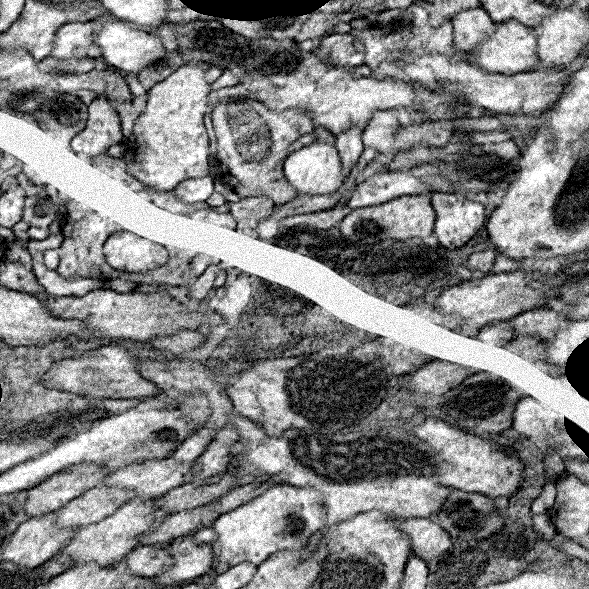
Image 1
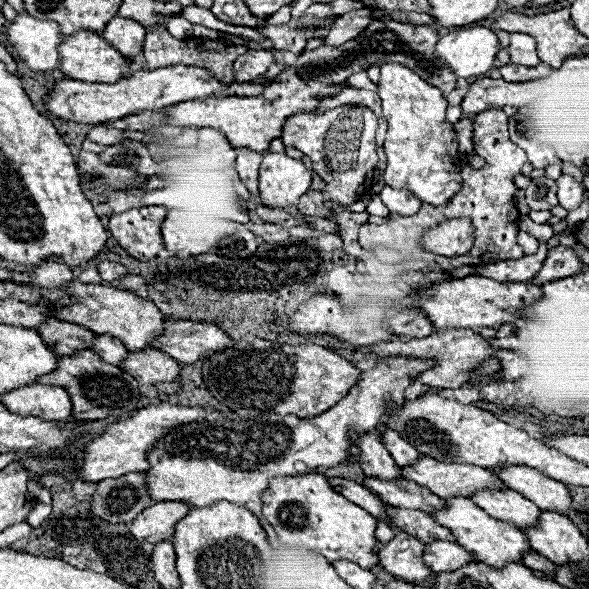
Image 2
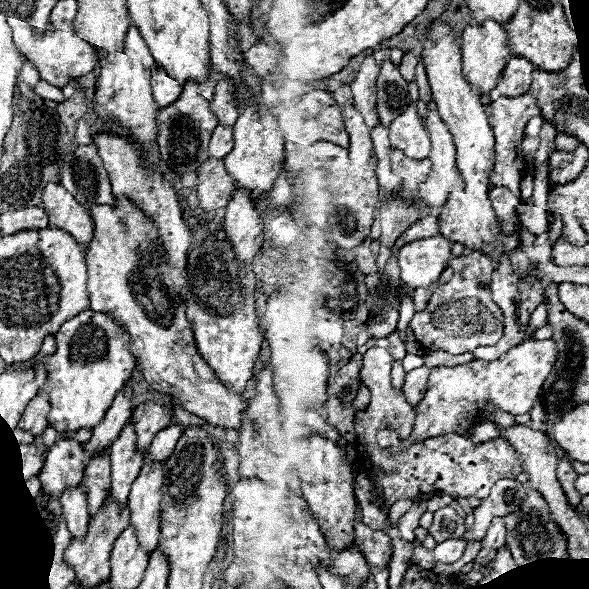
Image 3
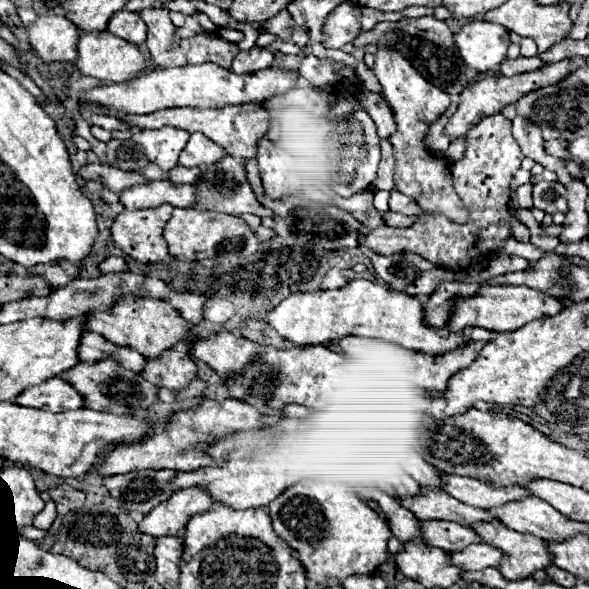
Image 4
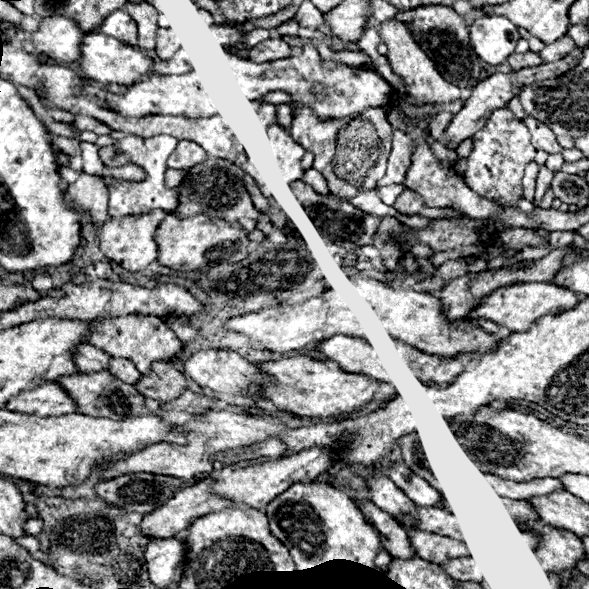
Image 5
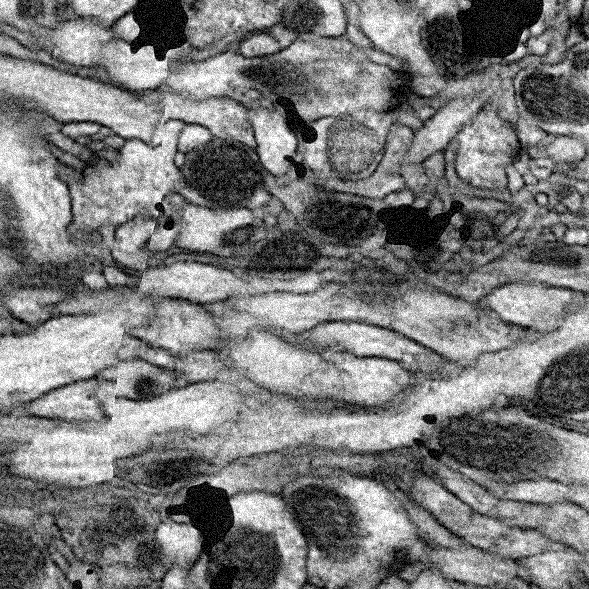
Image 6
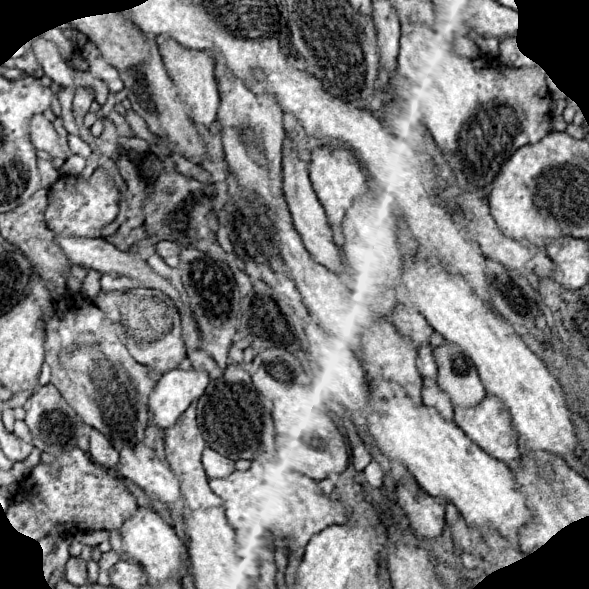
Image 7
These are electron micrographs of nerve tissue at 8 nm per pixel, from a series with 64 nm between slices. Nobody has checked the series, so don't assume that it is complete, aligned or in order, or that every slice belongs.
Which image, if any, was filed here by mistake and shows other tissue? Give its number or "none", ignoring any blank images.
none

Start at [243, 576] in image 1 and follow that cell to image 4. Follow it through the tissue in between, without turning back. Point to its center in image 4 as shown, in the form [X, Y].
[371, 588]

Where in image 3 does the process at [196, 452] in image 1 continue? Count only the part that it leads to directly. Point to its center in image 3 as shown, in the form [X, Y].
[163, 442]

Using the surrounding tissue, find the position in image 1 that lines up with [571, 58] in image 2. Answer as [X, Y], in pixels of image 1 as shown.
[23, 47]

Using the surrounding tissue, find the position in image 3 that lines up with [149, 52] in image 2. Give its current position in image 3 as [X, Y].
[498, 102]

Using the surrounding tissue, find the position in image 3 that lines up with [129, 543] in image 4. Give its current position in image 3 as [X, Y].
[36, 181]

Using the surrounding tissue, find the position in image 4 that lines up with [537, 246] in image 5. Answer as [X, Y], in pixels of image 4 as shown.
[521, 254]

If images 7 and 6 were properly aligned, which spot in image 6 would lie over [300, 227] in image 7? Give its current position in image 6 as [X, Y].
[355, 326]

